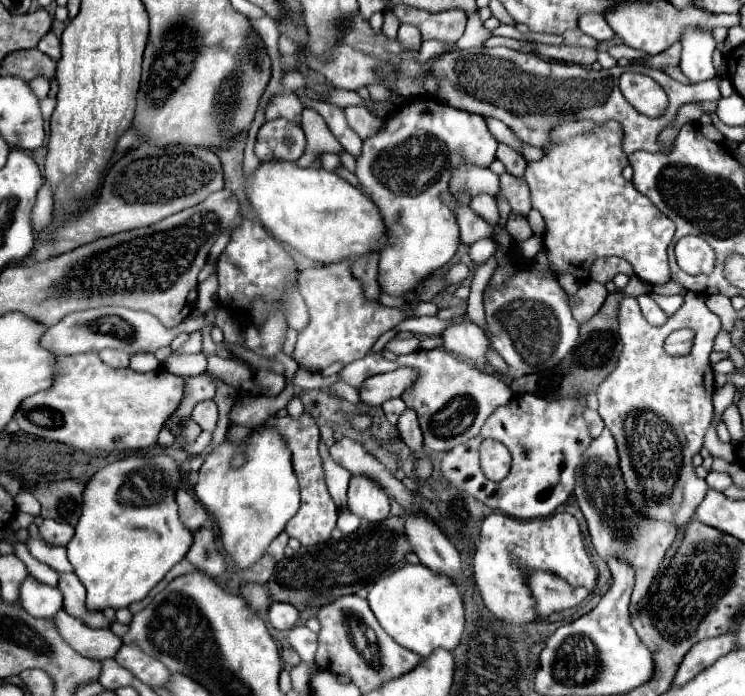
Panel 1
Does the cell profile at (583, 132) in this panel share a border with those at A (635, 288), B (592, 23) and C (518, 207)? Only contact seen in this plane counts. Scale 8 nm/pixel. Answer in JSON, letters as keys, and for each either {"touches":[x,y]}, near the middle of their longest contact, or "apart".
{"A":{"touches":[642,280]},"B":"apart","C":{"touches":[529,192]}}

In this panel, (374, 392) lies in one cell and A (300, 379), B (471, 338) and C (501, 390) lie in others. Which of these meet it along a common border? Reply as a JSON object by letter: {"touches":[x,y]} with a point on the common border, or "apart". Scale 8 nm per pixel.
{"A":"apart","B":"apart","C":{"touches":[391,371]}}

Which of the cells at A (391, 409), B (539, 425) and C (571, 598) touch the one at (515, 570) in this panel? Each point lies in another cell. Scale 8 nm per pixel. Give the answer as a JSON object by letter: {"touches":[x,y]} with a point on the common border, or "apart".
{"A":"apart","B":{"touches":[520,518]},"C":{"touches":[556,575]}}

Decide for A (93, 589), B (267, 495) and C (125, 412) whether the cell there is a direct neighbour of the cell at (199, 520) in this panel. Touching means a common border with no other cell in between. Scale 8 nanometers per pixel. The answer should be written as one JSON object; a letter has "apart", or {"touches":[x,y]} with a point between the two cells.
{"A":{"touches":[178,511]},"B":{"touches":[202,505]},"C":"apart"}

